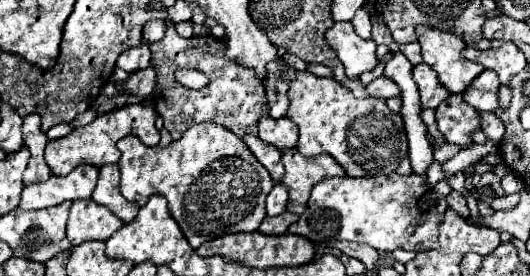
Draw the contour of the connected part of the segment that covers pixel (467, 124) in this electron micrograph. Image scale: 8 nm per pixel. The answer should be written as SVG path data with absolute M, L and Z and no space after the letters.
M450 95L436 109L436 123L440 133L448 143L456 143L460 147L470 147L470 133L480 129L480 117L474 107L470 107L462 95Z

